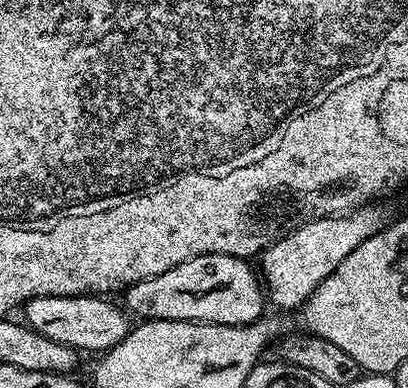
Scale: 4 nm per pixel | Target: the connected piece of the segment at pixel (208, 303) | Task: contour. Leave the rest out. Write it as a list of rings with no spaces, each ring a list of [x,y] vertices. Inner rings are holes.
[[[211,253],[186,259],[162,275],[142,279],[123,290],[122,305],[133,318],[145,321],[201,321],[219,325],[249,325],[265,316],[266,289],[253,262],[243,257]]]

